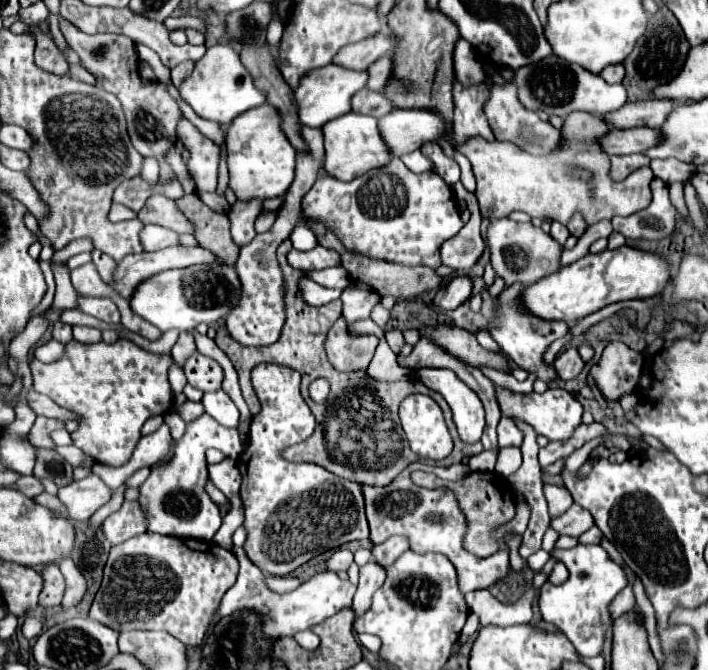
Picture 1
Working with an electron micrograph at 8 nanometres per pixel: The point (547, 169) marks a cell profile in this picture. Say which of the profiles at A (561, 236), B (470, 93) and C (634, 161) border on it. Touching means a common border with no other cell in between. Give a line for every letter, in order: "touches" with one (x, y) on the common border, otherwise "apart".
A: touches (559, 223)
B: touches (475, 136)
C: touches (627, 176)

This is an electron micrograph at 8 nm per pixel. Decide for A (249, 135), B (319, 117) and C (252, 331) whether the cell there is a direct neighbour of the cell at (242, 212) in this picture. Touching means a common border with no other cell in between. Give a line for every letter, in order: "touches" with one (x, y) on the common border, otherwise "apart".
A: touches (251, 198)
B: apart
C: touches (249, 241)

